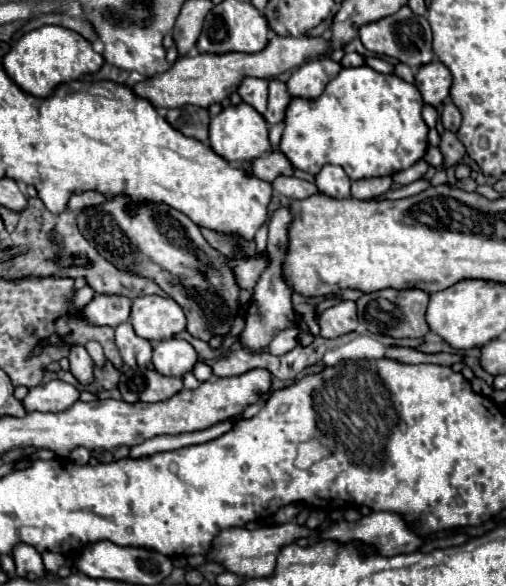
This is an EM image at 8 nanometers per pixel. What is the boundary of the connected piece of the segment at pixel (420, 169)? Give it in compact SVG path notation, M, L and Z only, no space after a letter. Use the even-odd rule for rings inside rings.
M421 159L421 161L417 161L413 167L409 167L409 169L405 169L405 171L395 173L395 175L393 175L393 181L395 181L395 183L399 183L399 185L409 185L409 183L413 183L413 181L421 179L421 177L427 173L427 169L429 169L429 165Z

